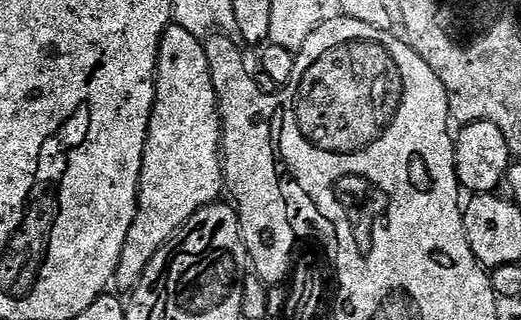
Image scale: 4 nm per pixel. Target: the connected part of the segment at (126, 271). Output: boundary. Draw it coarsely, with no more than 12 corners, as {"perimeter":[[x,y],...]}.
{"perimeter":[[169,24],[115,288],[226,189],[204,41]]}

